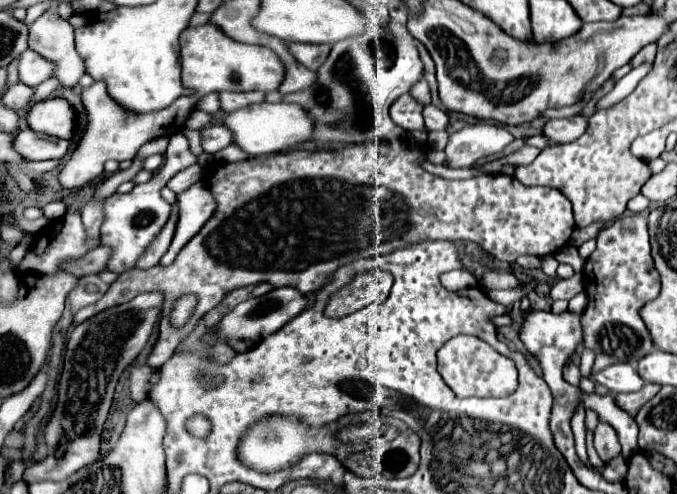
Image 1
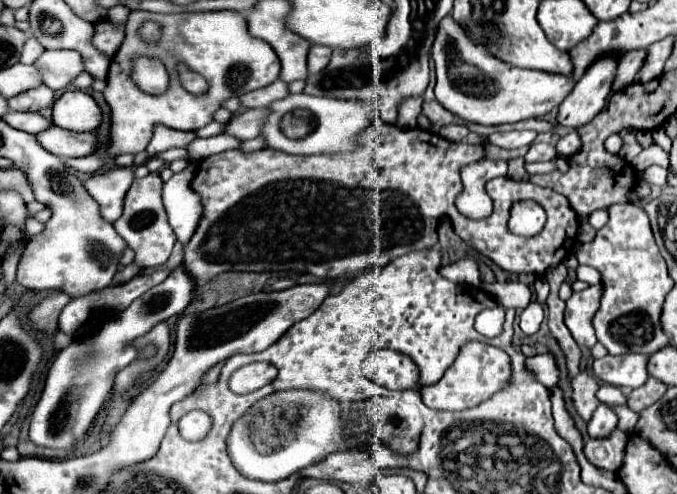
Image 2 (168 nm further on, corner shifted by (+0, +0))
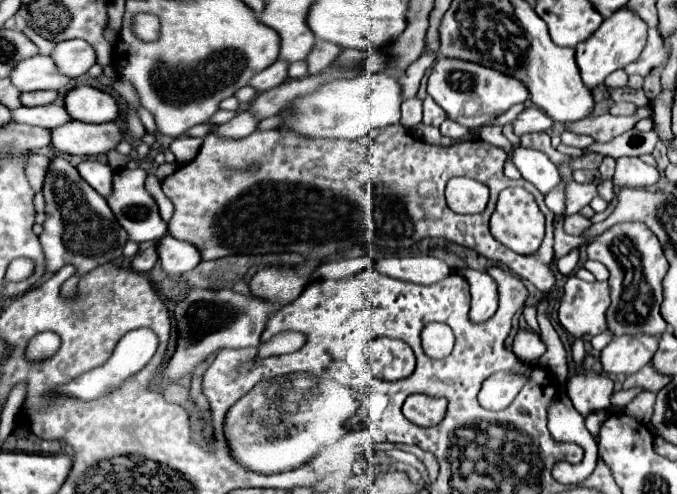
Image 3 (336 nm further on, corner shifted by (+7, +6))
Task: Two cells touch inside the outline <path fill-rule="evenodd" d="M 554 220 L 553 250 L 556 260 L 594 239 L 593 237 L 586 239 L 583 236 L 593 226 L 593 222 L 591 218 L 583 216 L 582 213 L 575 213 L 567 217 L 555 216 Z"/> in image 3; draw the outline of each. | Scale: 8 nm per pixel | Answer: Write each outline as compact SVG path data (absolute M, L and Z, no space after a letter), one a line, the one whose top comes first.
M575 213L571 216L564 217L563 228L569 235L583 236L590 227L593 226L591 218L583 216L582 213Z
M555 216L553 226L554 229L554 254L555 259L563 258L566 254L569 254L570 251L579 248L585 243L591 242L594 238L589 237L586 239L584 236L574 236L568 235L563 228L563 216Z

